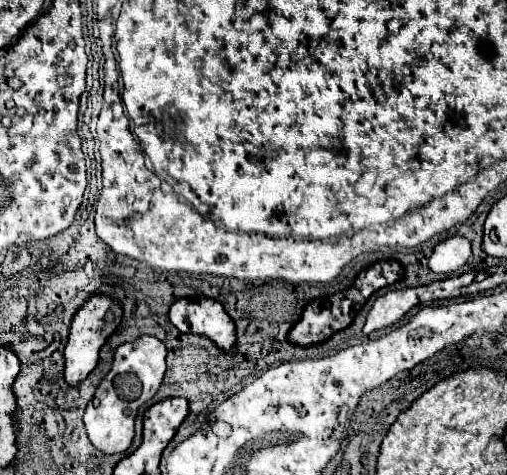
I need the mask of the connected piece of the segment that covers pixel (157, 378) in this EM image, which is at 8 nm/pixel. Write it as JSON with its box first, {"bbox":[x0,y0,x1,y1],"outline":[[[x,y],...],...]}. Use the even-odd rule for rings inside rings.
{"bbox":[84,334,166,454],"outline":[[[144,334],[134,342],[118,346],[118,350],[114,352],[112,368],[98,384],[94,394],[98,406],[86,406],[84,414],[84,426],[88,438],[98,450],[102,450],[104,454],[118,454],[130,448],[138,408],[158,392],[164,378],[164,370],[166,370],[166,346],[158,338]]]}

